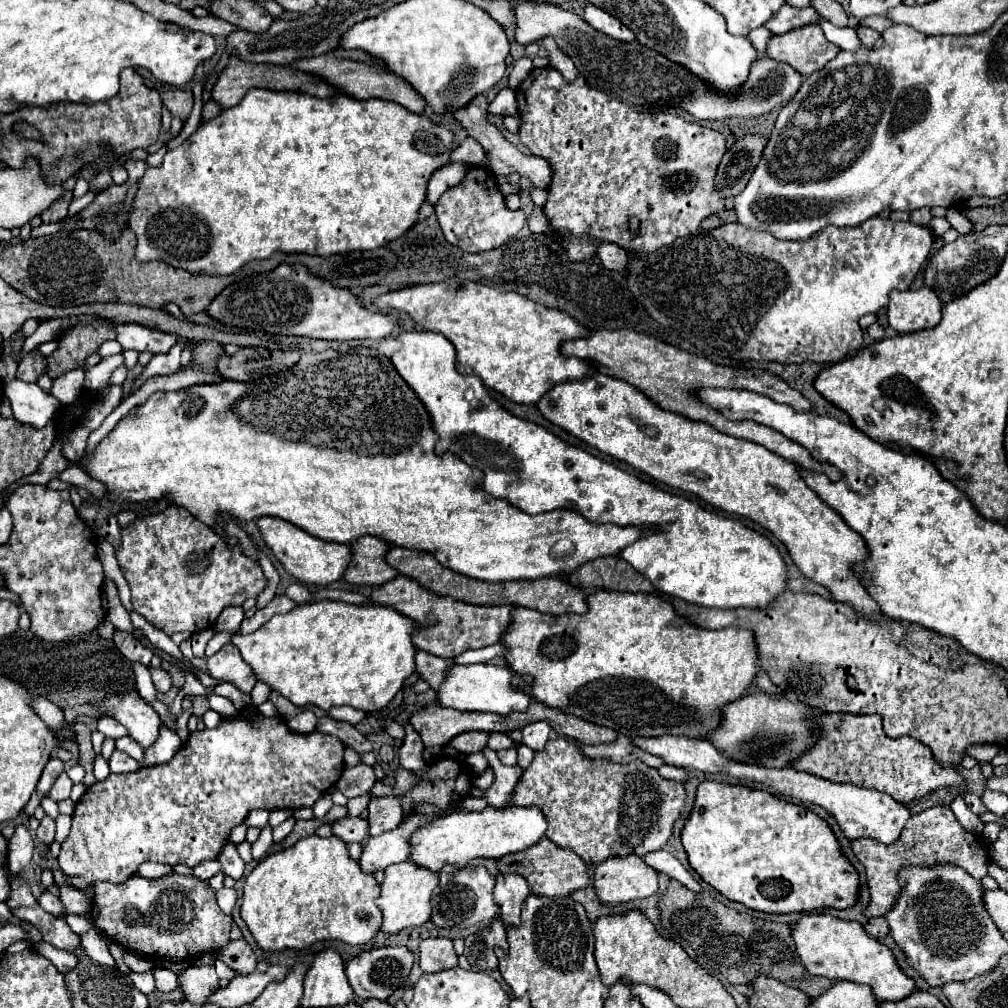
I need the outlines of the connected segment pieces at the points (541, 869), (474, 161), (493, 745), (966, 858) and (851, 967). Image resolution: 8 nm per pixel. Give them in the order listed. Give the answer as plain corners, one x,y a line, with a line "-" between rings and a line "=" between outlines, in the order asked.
544,837
544,839
540,839
540,843
528,847
528,851
518,851
516,855
504,855
502,859
498,859
498,871
502,875
506,875
506,873
522,875
528,881
530,891
540,897
566,897
566,895
574,893
576,889
586,889
590,883
584,861
574,851
566,851
566,849
560,849
558,845
554,845
548,837
=
468,137
462,145
458,145
458,147
452,151
450,163
452,163
452,161
468,161
470,165
480,165
480,163
484,161
484,149
482,149
482,145
480,145
476,139
=
490,733
490,737
488,737
488,747
490,747
492,751
500,751
500,749
510,749
510,747
514,747
514,743
512,743
512,739
510,739
506,733
=
936,805
928,807
916,815
910,817
910,821
904,827
902,837
896,843
884,845
876,839
854,839
852,851
856,859
864,865
866,877
868,877
868,889
870,889
870,903
864,909
866,917
884,917
896,903
896,897
900,893
898,873
904,867
920,865
920,867
936,867
936,865
958,865
964,871
968,871
974,879
982,879
988,875
990,865
990,849
984,835
974,835
966,831
952,809
948,805
=
804,913
798,921
790,925
796,953
804,969
812,975
822,975
828,979
846,979
852,983
862,983
872,987
876,999
900,1001
908,997
916,987
910,977
902,973
892,951
870,937
858,921
842,921
832,915

